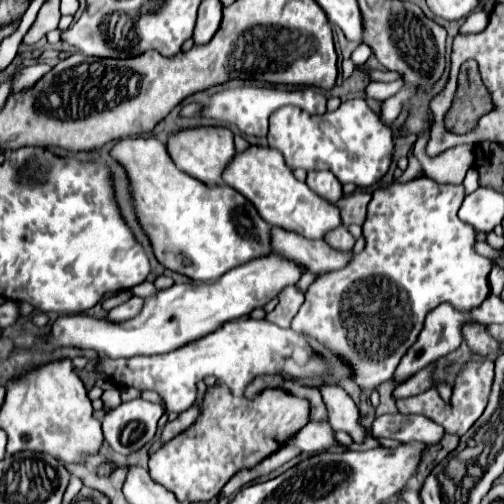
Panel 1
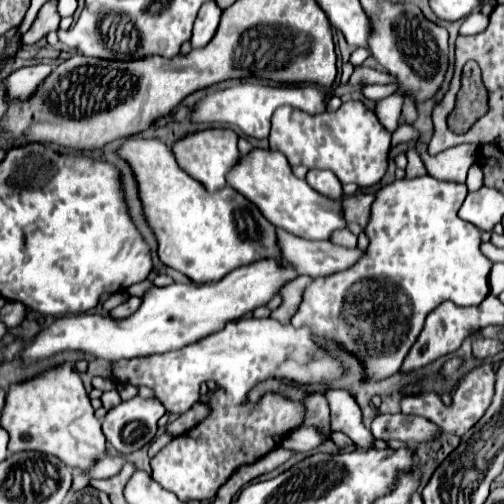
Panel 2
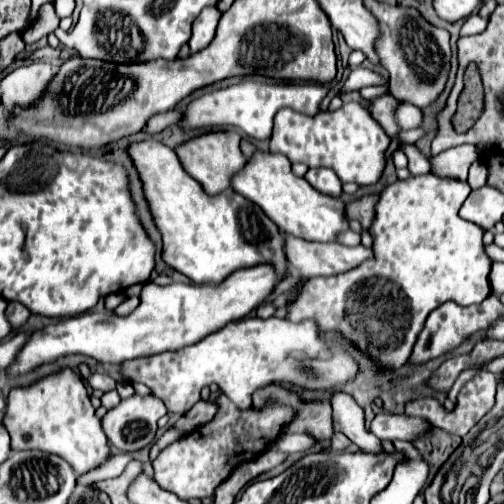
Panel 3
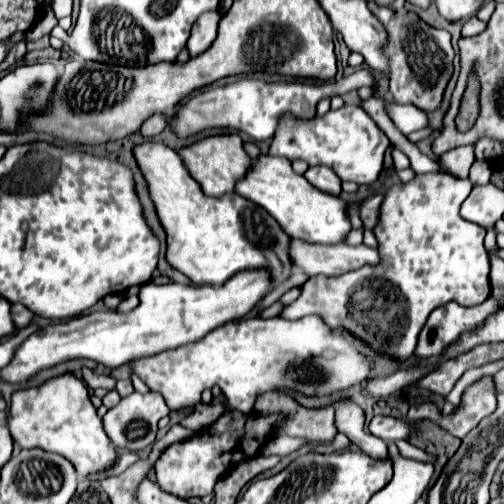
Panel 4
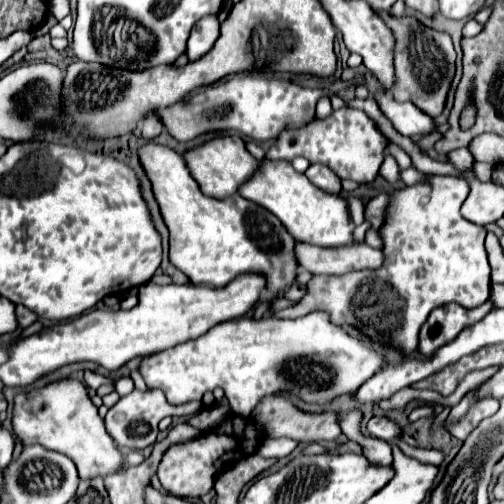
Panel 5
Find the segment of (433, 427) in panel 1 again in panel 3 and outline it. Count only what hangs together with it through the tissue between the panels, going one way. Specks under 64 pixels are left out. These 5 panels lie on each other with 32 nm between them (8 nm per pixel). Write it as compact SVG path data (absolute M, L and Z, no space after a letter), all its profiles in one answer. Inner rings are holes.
M378 414L372 424L370 432L380 440L408 440L412 442L420 434L428 430L428 422L422 418L410 418L406 414Z

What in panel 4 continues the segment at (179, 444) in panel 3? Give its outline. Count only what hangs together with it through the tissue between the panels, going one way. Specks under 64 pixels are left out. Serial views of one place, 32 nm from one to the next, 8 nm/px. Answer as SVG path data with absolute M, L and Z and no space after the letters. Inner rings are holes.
M228 410L208 428L200 430L186 442L172 444L164 450L160 460L156 462L156 478L164 492L170 492L178 498L202 498L206 494L212 494L216 480L234 464L252 458L260 452L264 442L270 438L270 428L276 416L256 416L256 414L240 414Z

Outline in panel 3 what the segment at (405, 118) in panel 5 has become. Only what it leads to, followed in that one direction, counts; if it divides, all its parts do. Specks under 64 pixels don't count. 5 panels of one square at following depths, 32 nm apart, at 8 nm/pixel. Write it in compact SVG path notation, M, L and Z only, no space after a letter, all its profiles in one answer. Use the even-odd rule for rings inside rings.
M400 104L394 110L396 116L396 124L400 130L412 130L412 128L420 128L424 122L424 114L420 108L412 106L412 104Z

